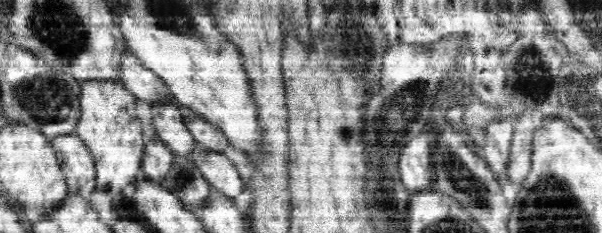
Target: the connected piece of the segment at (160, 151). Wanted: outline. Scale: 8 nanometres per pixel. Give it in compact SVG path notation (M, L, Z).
M154 137L145 143L145 158L142 162L142 172L148 181L160 183L164 180L166 173L174 164L175 152L160 138Z

